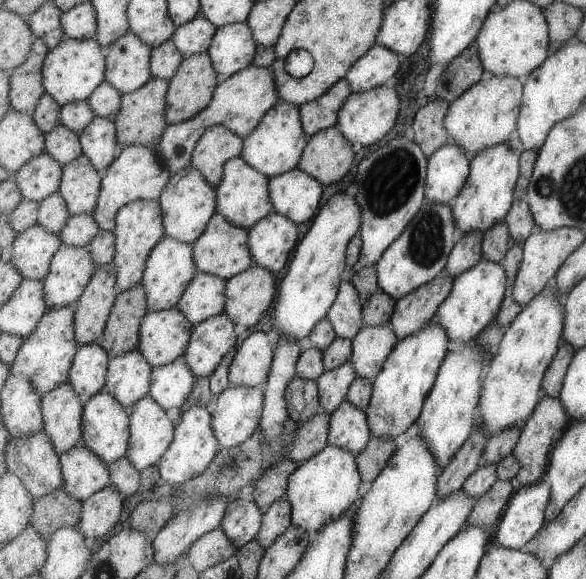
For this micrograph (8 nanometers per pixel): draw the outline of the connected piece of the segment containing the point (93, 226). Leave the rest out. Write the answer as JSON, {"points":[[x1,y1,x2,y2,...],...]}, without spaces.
{"points":[[81,214,72,215,59,235,63,244,88,248,100,231,100,225,93,214]]}

